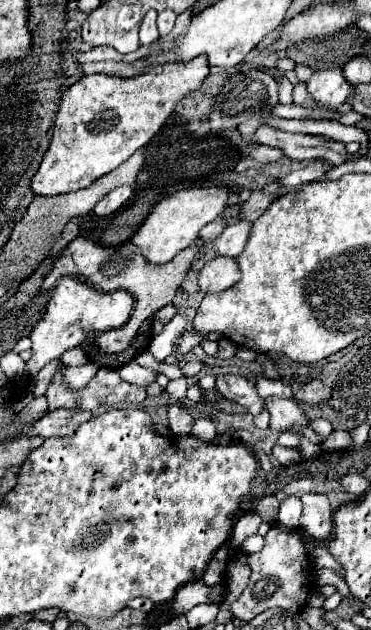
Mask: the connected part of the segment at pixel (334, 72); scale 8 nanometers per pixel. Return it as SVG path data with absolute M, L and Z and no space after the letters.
M325 67L325 69L315 69L311 79L307 81L307 91L309 95L327 107L339 107L341 103L347 101L351 93L351 83L343 79L343 69L341 67Z

